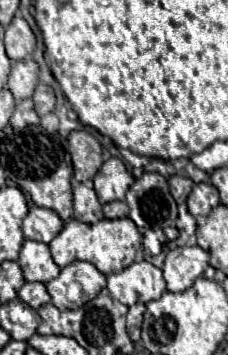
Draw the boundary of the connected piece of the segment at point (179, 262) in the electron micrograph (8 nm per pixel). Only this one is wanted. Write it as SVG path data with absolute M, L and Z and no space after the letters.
M183 246L167 252L163 278L169 292L183 292L205 272L209 266L209 252L199 246Z

